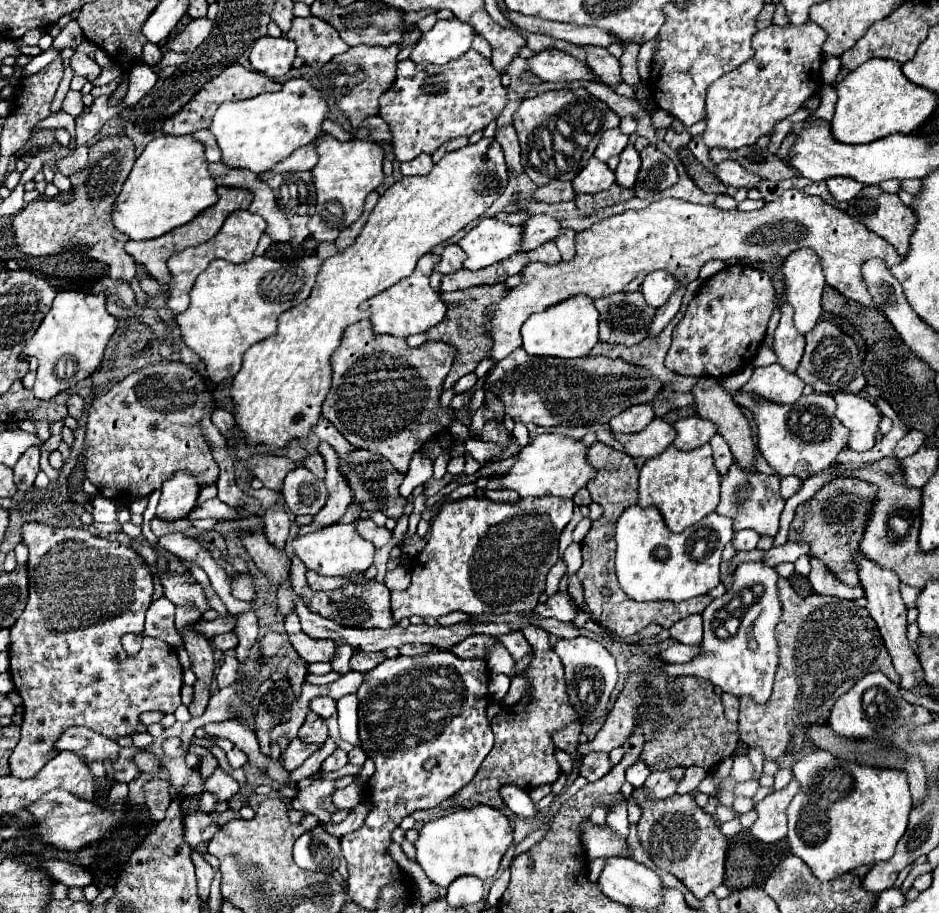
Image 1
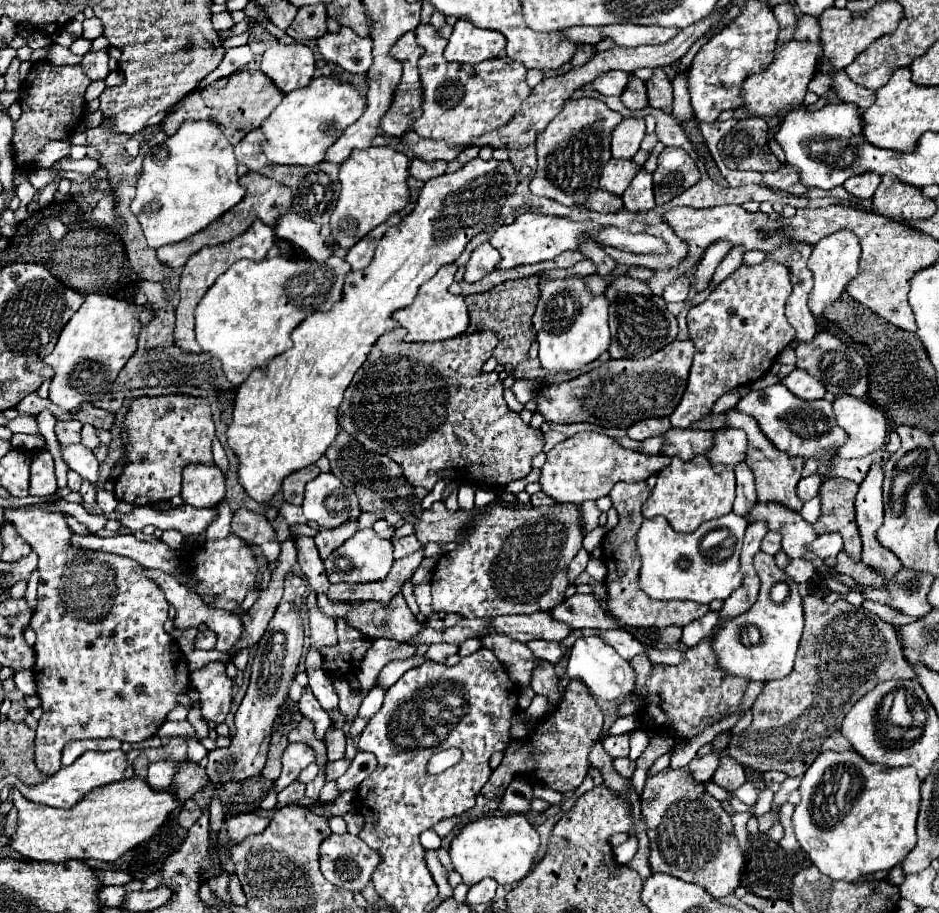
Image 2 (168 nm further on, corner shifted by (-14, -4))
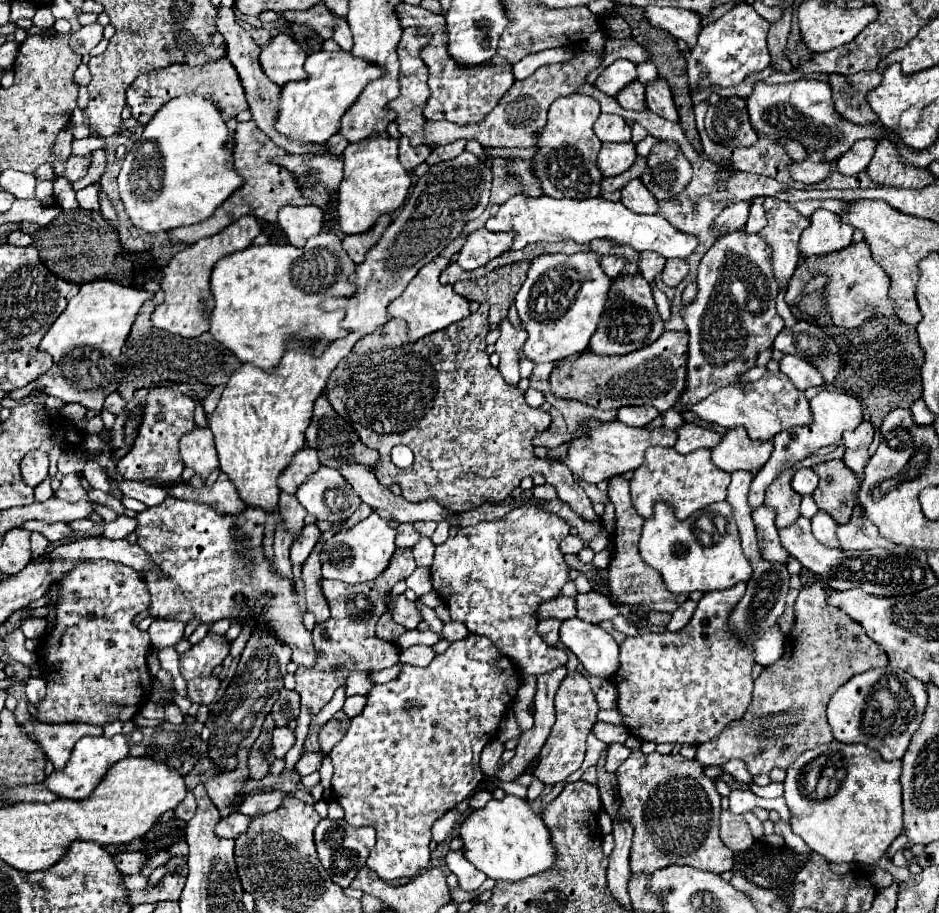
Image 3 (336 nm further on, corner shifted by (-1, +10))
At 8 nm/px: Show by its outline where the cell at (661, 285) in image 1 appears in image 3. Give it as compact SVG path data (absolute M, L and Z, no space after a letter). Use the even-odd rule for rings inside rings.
M673 258L673 260L667 260L667 264L665 264L663 272L661 272L661 280L663 280L667 286L675 288L675 286L687 276L687 272L689 272L689 266L687 266L683 260Z

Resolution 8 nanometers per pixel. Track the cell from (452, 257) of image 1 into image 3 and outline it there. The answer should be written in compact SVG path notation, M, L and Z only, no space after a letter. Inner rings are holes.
M479 228L467 236L459 252L457 264L463 270L475 270L479 266L485 266L489 260L507 252L511 240L513 234L497 234L497 232L489 232L487 228Z

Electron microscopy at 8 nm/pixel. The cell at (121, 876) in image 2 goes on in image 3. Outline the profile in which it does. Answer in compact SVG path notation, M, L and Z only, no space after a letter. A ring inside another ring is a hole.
M119 852L113 856L113 860L121 874L137 874L147 858L141 852Z

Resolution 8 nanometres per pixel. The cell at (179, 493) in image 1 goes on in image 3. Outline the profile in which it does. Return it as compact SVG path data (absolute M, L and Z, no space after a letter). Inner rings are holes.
M195 428L191 434L183 436L179 442L179 454L183 466L191 468L203 480L219 468L219 458L209 428Z

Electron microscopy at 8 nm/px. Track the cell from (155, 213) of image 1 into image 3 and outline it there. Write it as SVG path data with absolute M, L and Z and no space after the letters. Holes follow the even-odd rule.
M201 96L169 100L145 126L117 176L131 224L145 232L167 232L209 218L243 184L233 170L233 152L225 148L229 138L225 120L211 100Z

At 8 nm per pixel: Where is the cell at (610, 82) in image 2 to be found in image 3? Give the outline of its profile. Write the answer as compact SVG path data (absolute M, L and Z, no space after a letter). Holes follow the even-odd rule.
M615 60L613 64L605 66L597 78L597 88L609 96L615 96L621 88L625 88L629 82L633 82L635 76L635 64L629 60Z

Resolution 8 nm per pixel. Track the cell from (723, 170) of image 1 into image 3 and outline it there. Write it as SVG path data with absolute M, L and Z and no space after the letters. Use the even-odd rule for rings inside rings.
M813 152L803 162L791 160L791 164L789 164L791 178L797 182L803 182L803 184L815 184L815 182L823 180L831 170L833 170L833 162L825 162L821 152Z

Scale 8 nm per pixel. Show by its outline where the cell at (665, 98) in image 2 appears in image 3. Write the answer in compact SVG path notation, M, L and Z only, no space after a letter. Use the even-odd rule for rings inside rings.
M657 76L657 80L645 86L645 102L647 102L647 108L653 110L657 116L667 118L667 120L677 120L677 110L673 106L671 88L665 78Z

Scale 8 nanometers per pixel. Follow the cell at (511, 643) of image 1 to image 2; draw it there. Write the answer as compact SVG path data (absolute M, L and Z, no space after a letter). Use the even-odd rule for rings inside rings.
M532 640L532 642L528 642L528 646L530 646L530 650L532 650L538 658L542 658L542 660L546 660L546 662L552 662L552 664L556 664L556 662L566 654L566 648L564 648L560 642Z

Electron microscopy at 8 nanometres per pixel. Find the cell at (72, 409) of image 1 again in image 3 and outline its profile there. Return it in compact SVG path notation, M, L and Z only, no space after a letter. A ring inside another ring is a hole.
M113 392L113 394L109 394L109 396L105 398L103 410L111 412L111 414L119 414L119 412L123 410L123 406L125 406L125 400L123 400L123 398L121 398L117 392Z

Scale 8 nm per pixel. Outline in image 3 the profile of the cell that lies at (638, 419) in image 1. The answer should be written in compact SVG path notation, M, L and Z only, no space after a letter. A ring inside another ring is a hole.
M625 406L617 414L619 422L623 422L627 426L645 426L657 416L659 416L657 408L649 408L649 406L645 406L645 408L641 408L641 406Z

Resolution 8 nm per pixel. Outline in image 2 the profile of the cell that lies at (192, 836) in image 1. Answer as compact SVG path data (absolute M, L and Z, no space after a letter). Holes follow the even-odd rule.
M238 814L238 816L232 816L232 818L226 818L228 834L236 842L244 840L248 834L262 832L268 824L270 824L270 818L262 818L258 814Z

